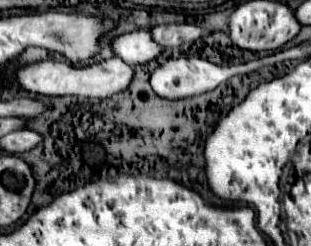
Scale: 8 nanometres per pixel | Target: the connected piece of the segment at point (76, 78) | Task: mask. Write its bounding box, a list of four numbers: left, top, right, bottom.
[16,58,134,98]

